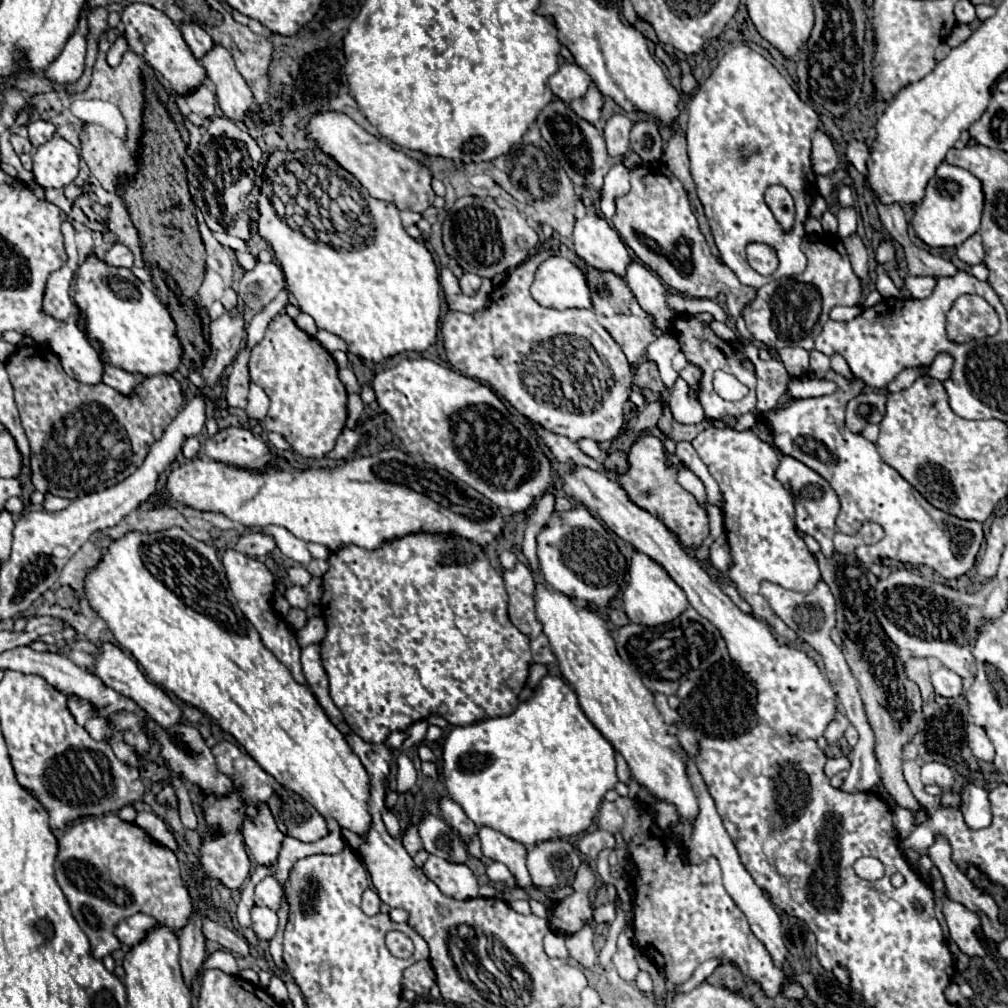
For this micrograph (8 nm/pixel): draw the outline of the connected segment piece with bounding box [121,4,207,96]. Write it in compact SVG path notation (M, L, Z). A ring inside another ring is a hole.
M129 4L123 10L121 16L123 24L125 24L125 38L129 42L129 48L137 54L141 54L145 58L145 62L159 72L171 86L171 90L177 96L187 96L191 92L195 92L205 80L205 68L201 68L201 64L193 58L189 46L185 44L181 30L177 24L173 24L173 20L169 20L163 12L157 12L153 6L149 4ZM141 36L149 38L149 44L141 44Z

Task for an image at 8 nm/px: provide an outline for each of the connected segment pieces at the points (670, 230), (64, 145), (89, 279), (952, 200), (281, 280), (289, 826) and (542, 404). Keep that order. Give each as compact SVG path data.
M640 165L630 171L630 185L629 194L617 198L617 214L613 216L613 226L621 234L621 240L645 266L679 294L709 300L715 300L719 292L727 294L729 316L737 320L741 308L753 300L755 290L743 286L727 266L713 258L703 234L699 232L697 218L691 212L681 180L673 176L667 166L651 168Z
M53 136L33 154L33 174L43 188L65 188L79 174L79 154L73 144Z
M87 258L81 266L81 278L75 280L73 300L75 304L87 312L89 336L99 340L109 356L109 362L125 372L137 372L141 376L155 376L155 374L173 374L181 366L183 346L177 338L175 322L169 310L159 302L159 298L143 286L139 278L133 276L129 268L109 268L103 260Z
M943 162L939 164L937 174L929 180L925 198L915 208L915 216L911 222L913 230L927 246L933 246L933 248L959 246L979 230L983 202L985 202L985 196L983 196L981 180L977 180L977 176L973 176L965 168Z
M257 262L251 272L245 272L239 284L239 298L255 312L261 312L281 290L285 288L285 276L277 262Z
M281 786L271 798L269 808L279 830L301 842L315 842L329 834L327 820L301 796Z
M541 250L519 264L507 276L507 280L489 294L485 308L477 310L475 314L447 312L441 324L447 358L453 370L489 384L489 388L511 402L511 406L525 418L553 434L567 436L573 442L581 438L591 438L595 442L613 440L623 426L623 404L629 398L633 378L631 366L619 344L609 336L609 332L605 332L605 328L601 328L593 310L551 310L533 300L529 292L533 276L541 260L547 260L549 256L555 256L555 252Z

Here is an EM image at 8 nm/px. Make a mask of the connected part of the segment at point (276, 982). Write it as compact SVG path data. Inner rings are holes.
M271 976L271 982L269 982L269 994L279 1002L279 1004L285 1004L289 998L287 998L287 988L285 988L285 984L283 984L283 980L279 978L279 976Z

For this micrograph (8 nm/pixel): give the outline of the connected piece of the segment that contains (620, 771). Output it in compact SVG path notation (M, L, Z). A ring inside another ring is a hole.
M615 754L615 760L617 760L617 778L619 778L619 782L623 782L623 784L629 786L631 774L629 774L629 766L627 766L627 762L623 760L621 754Z

